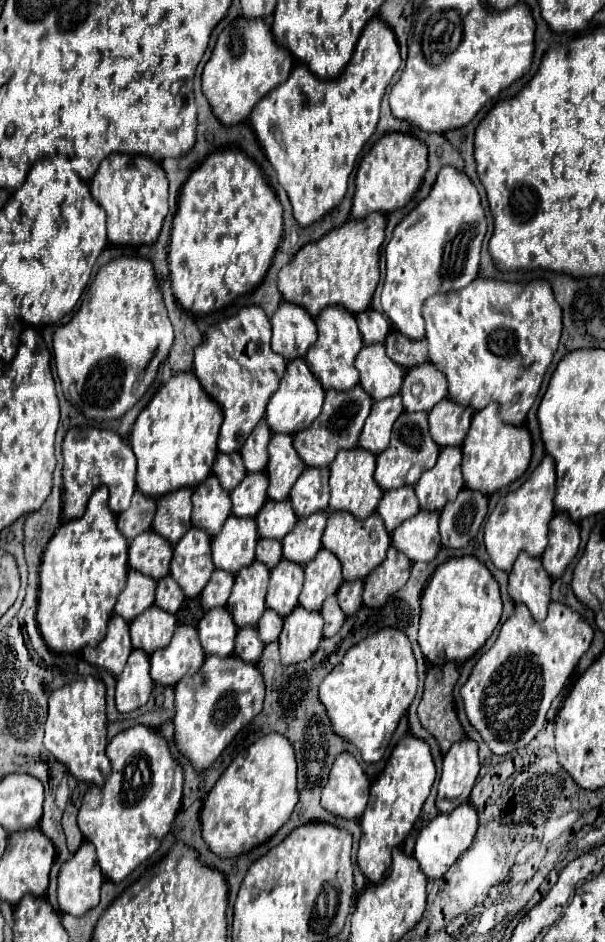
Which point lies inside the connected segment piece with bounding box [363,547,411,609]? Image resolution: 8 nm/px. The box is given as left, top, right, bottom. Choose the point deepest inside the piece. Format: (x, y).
(392, 574)

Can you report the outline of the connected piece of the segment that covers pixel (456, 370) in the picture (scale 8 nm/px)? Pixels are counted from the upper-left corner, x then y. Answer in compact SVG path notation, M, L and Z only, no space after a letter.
M477 277L461 291L431 297L423 305L423 319L427 323L425 339L429 343L429 359L447 377L447 397L475 411L497 403L503 423L523 425L561 337L561 307L555 301L551 285L545 281L507 283Z

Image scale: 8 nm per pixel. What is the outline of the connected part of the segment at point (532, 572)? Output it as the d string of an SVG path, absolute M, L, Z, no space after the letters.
M519 553L509 573L509 595L515 603L527 605L535 621L547 617L547 605L551 603L551 577L541 565L541 559L529 553Z

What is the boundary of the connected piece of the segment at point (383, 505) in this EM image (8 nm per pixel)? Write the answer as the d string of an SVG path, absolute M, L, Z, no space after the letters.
M399 487L385 493L377 507L377 513L383 517L389 533L395 527L399 527L405 519L413 517L417 511L419 511L419 501L415 497L413 487Z

